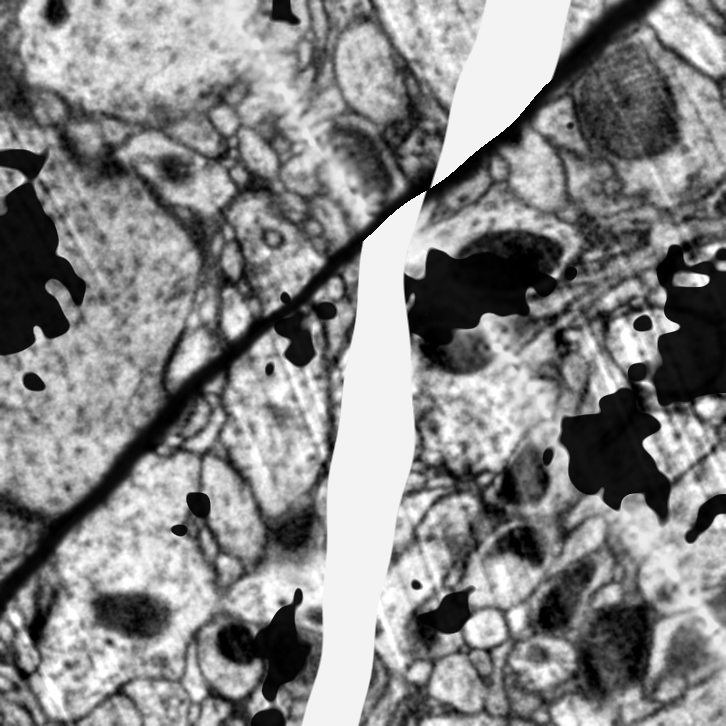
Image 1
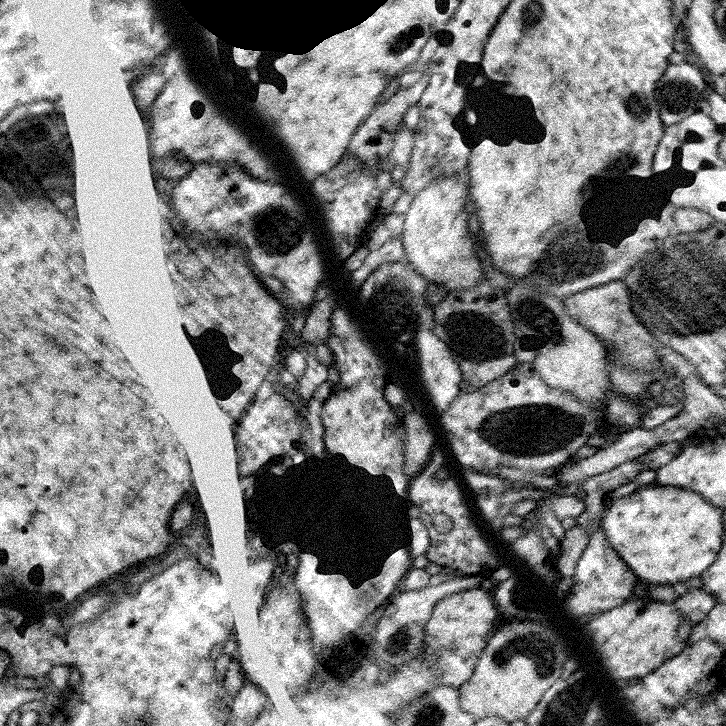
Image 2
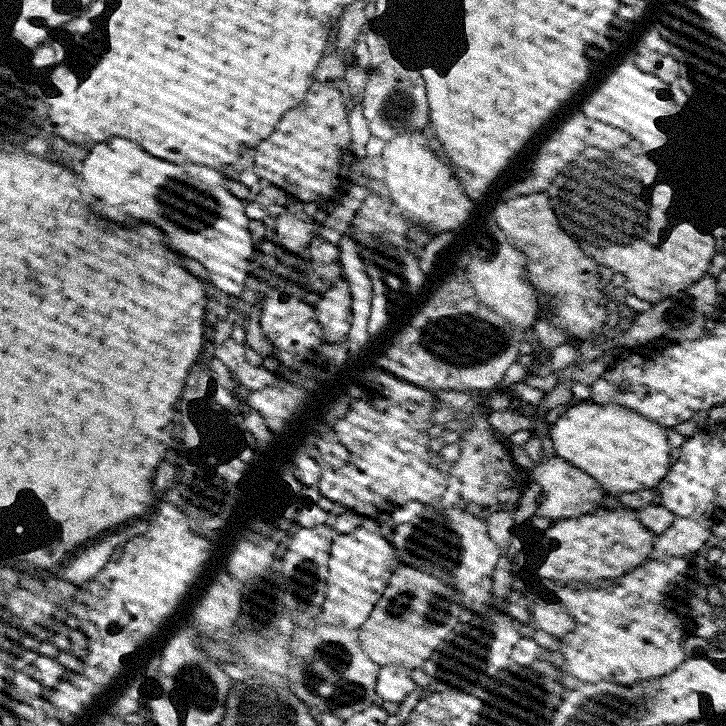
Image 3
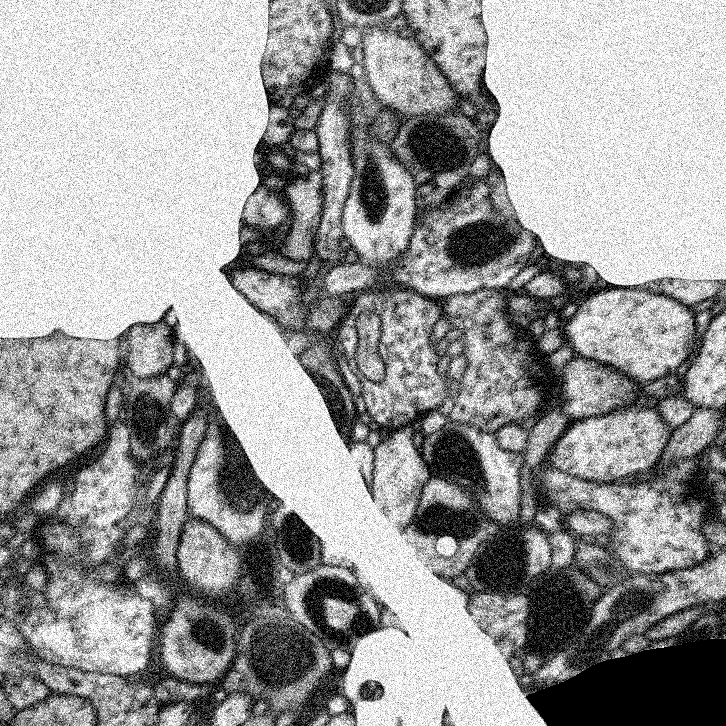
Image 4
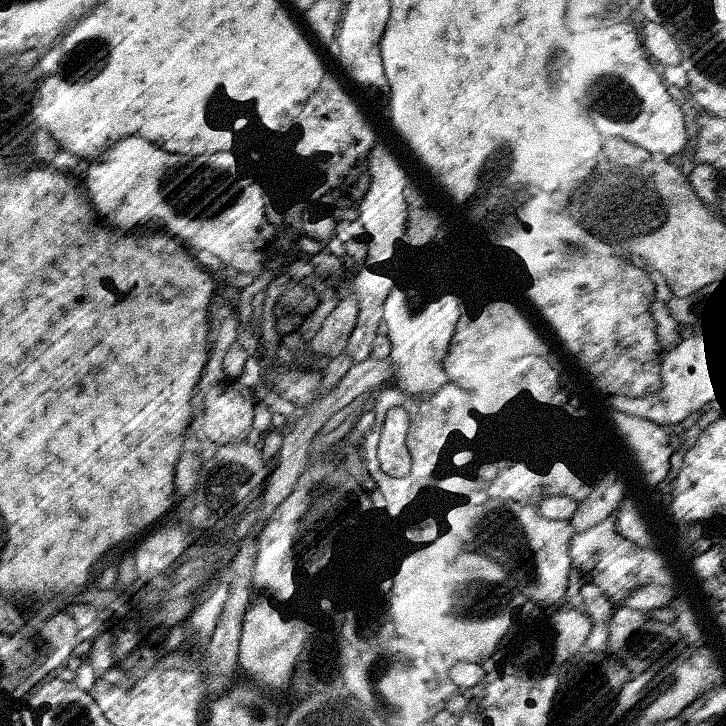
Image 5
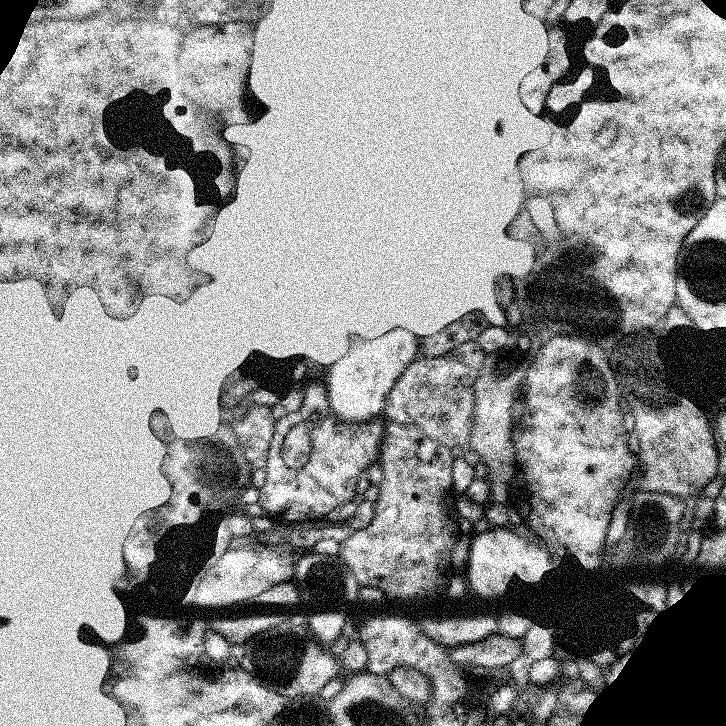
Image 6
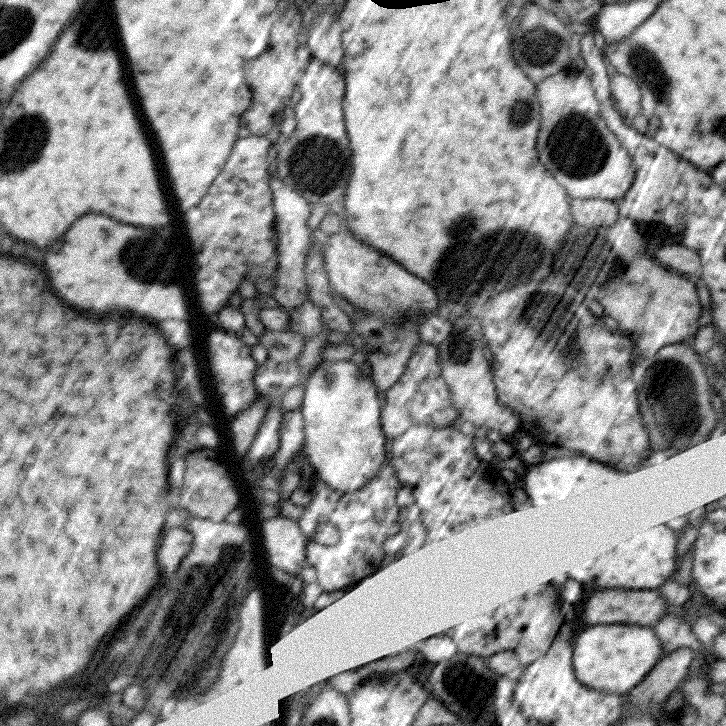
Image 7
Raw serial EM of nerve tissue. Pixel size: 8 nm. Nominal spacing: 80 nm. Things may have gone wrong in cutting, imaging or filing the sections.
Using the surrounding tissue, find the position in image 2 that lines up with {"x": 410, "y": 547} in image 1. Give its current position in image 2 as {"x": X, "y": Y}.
{"x": 412, "y": 645}

